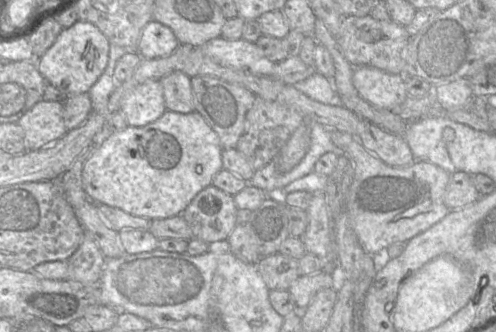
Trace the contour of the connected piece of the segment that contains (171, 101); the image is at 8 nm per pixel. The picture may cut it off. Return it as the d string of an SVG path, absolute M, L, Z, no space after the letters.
M175 71L160 79L167 110L177 113L195 111L191 78L186 74Z

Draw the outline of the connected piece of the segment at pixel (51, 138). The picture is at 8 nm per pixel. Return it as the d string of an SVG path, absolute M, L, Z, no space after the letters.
M41 100L17 123L24 130L27 151L51 145L68 132L64 122L64 104L57 101Z

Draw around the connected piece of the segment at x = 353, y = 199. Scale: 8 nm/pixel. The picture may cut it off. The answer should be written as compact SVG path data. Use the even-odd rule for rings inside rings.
M335 128L328 129L336 151L348 156L354 165L347 209L358 241L368 254L373 256L394 243L408 242L450 212L444 203L450 173L421 160L408 167L389 166L365 149L356 136Z

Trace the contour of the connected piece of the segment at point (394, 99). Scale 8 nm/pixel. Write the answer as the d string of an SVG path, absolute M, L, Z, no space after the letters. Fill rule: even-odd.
M373 66L354 67L352 82L358 94L375 107L393 110L408 96L405 77Z

